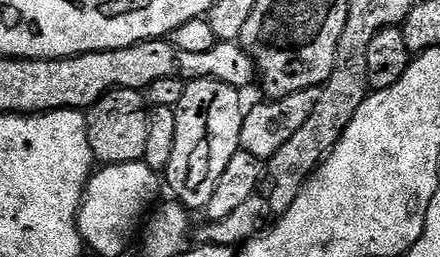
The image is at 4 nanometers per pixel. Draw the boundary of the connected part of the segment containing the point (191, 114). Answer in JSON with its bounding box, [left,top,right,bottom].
[164,80,244,210]

